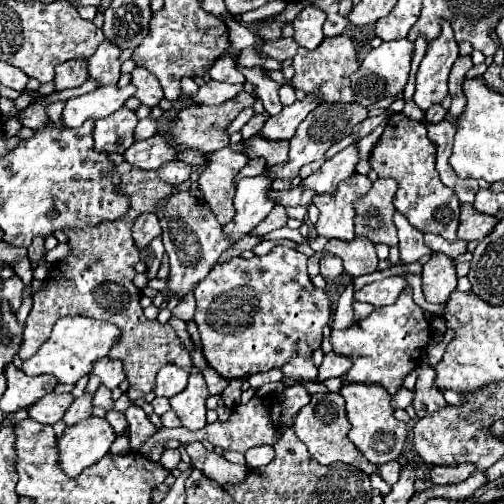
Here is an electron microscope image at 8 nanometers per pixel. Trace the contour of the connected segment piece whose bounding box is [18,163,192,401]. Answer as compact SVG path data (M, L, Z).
M130 163L118 165L118 173L122 179L120 189L130 195L132 209L126 217L110 223L100 223L98 227L84 227L84 229L66 229L64 233L70 239L70 255L56 261L50 267L50 275L46 277L46 283L40 291L34 293L34 305L26 319L26 331L24 331L24 343L20 347L18 357L22 361L30 359L38 351L38 345L42 345L54 323L64 315L82 315L92 319L110 321L120 327L122 337L118 345L110 351L110 359L120 359L124 363L124 371L128 375L128 397L130 401L142 399L146 393L154 389L154 379L158 369L164 363L176 363L184 371L190 371L190 353L184 347L182 339L176 335L176 331L166 323L150 321L144 317L140 307L140 289L134 287L132 279L136 275L134 265L140 261L140 253L132 239L132 225L138 215L142 213L156 213L156 203L164 197L172 195L176 189L172 185L166 185L156 171L142 171Z

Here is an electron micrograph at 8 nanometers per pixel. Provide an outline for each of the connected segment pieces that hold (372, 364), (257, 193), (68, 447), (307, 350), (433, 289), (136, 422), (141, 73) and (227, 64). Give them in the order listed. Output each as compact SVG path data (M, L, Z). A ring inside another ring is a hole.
M402 291L398 301L388 307L374 309L364 321L336 331L332 329L330 343L334 351L340 355L352 357L352 369L346 373L344 381L350 383L378 383L388 389L388 393L396 393L402 387L404 377L416 367L422 351L430 343L432 327L426 319L426 313L412 301L412 291Z
M262 171L256 177L244 177L238 183L236 197L234 197L234 207L236 207L236 217L232 223L224 227L226 235L232 237L236 243L242 239L252 227L256 227L276 205L274 199L268 197L272 191L272 181L266 171Z
M88 417L82 423L76 423L74 427L66 427L64 435L58 437L58 455L60 455L58 461L62 471L66 475L78 477L84 471L84 467L100 461L110 451L110 445L114 443L114 439L116 439L116 433L112 431L110 423L100 417Z
M276 245L268 255L262 255L262 257L252 257L252 259L242 259L242 257L236 257L224 265L214 265L212 271L208 273L208 277L198 283L198 287L194 289L196 293L196 315L194 315L194 321L198 325L198 331L200 331L200 341L202 341L202 351L204 351L204 357L208 361L208 365L212 369L216 369L216 373L224 379L242 379L244 375L254 375L254 373L262 373L262 371L270 371L274 367L282 367L286 365L292 357L312 357L312 353L316 349L320 349L320 341L322 341L322 327L328 325L330 321L330 301L327 294L324 293L324 289L316 289L306 273L306 255L298 253L296 249L290 249L290 247L284 247L284 245Z
M432 253L430 261L422 269L422 291L430 303L446 303L450 293L456 289L454 261L446 255Z
M130 405L128 411L126 411L126 419L130 423L130 447L136 451L146 439L150 439L158 429L152 425L152 421L148 419L148 415L136 407L136 405Z
M136 67L136 69L132 71L132 85L136 85L134 97L140 99L140 101L142 101L144 105L148 105L148 107L158 105L160 99L164 97L162 87L160 87L156 75L150 73L150 71L146 71L146 69L142 69L142 67Z
M226 55L222 59L218 59L214 63L214 67L210 69L210 79L216 79L216 81L230 81L230 83L245 83L245 77L240 71L234 71L234 61Z

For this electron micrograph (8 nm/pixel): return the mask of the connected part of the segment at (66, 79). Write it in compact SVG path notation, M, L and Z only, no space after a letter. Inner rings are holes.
M72 59L56 67L56 91L62 89L72 89L82 85L88 79L86 71L86 61L84 59Z

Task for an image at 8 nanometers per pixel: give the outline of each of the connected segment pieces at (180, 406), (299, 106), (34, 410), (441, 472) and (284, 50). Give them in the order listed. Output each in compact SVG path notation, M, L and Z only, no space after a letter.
M196 373L190 375L186 389L170 399L170 405L172 411L180 417L182 425L190 431L196 431L206 425L206 405L204 405L206 399L208 399L206 381L202 373Z
M306 95L302 101L294 101L292 105L284 107L276 117L270 117L258 135L266 139L292 139L298 125L316 105L318 103L312 95Z
M48 393L46 397L42 397L40 401L36 401L30 409L28 415L38 421L38 423L48 423L54 425L56 421L62 419L62 415L66 413L66 407L70 407L70 403L74 401L74 397L68 395L58 395L58 393Z
M460 463L460 465L434 465L430 469L430 483L432 485L454 485L466 481L474 473L474 463Z
M278 39L278 41L266 41L264 43L264 53L268 57L274 57L278 61L286 61L286 59L292 59L296 55L296 49L298 49L298 43L294 39Z

